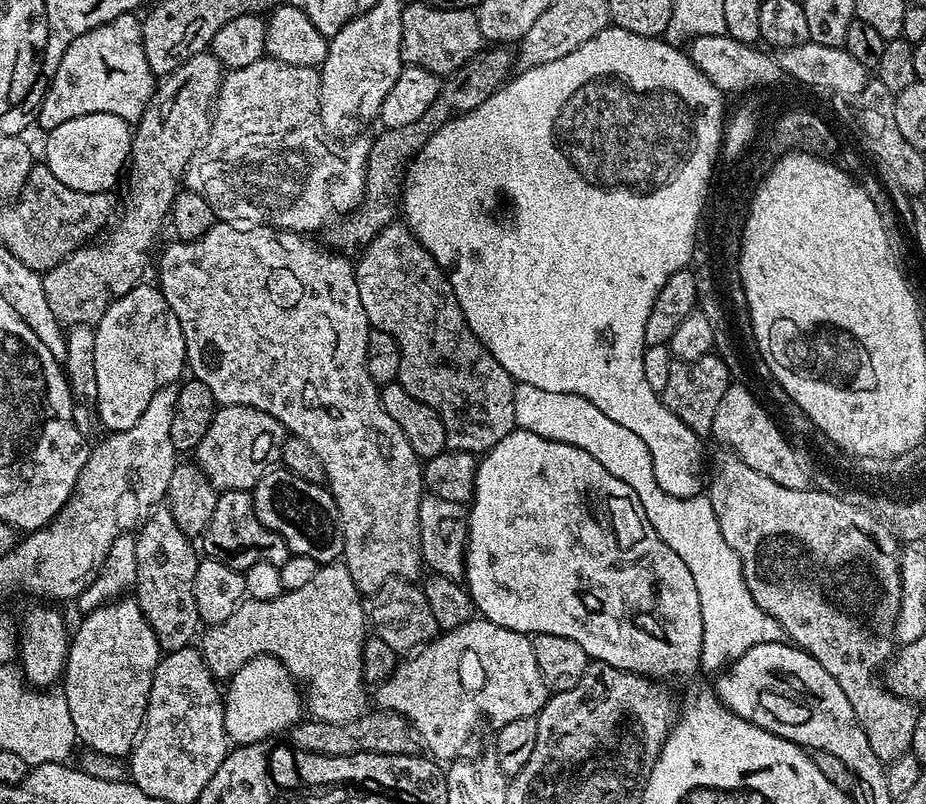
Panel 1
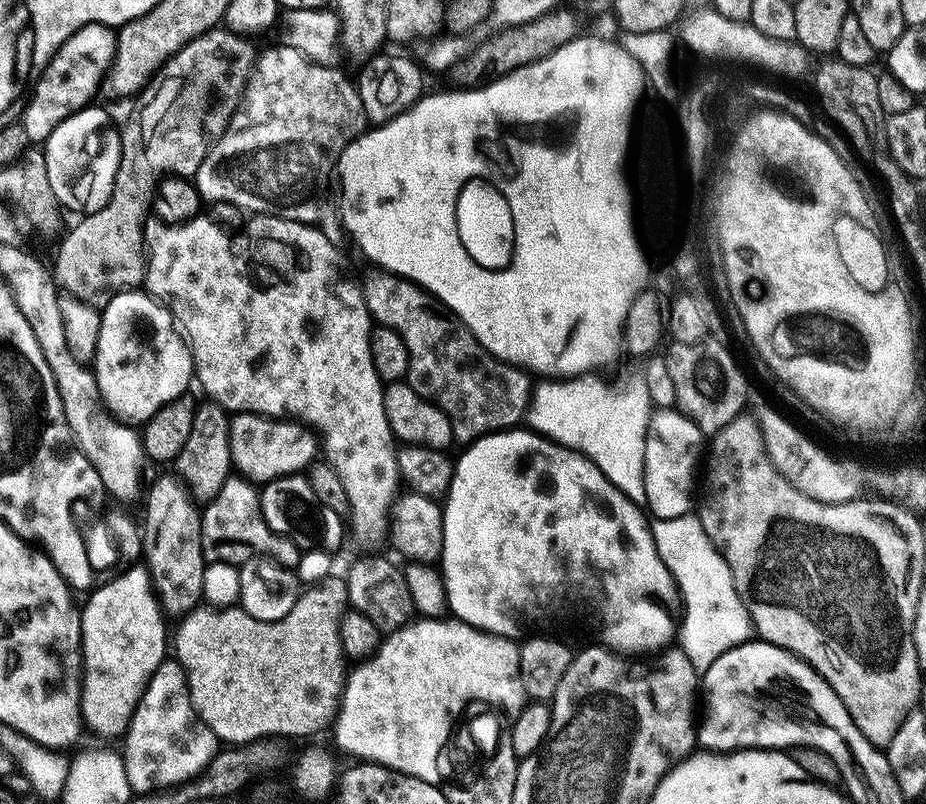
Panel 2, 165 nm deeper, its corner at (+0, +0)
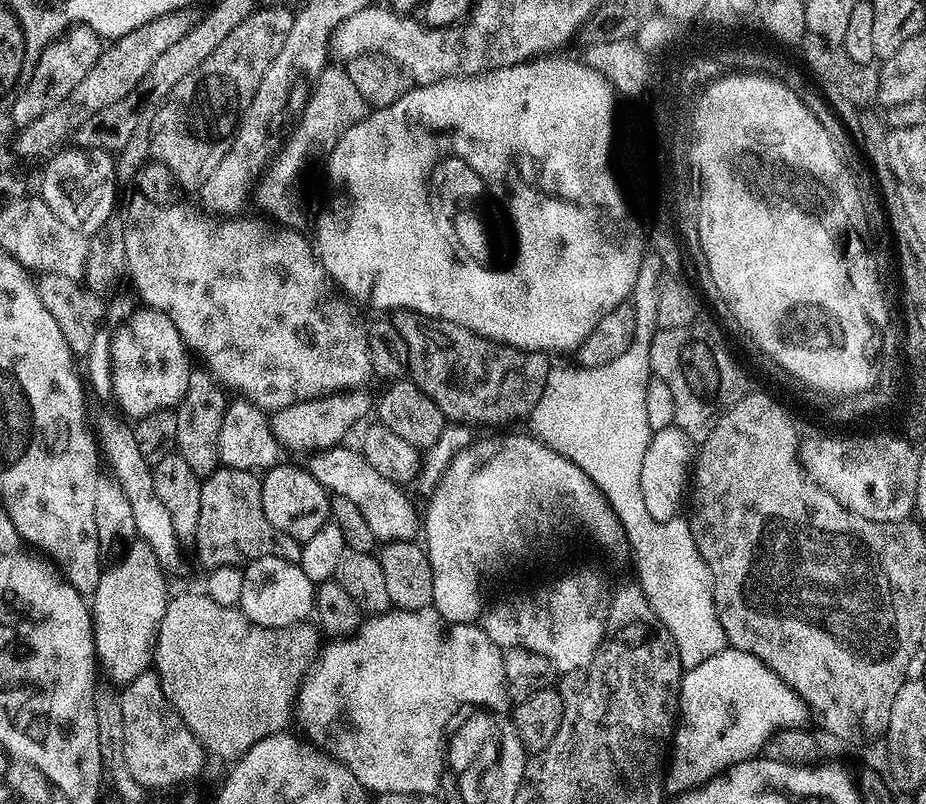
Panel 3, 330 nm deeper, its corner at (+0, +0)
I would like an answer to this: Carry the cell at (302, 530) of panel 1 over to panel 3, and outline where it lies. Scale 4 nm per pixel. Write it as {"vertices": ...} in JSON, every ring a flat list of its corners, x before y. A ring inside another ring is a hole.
{"vertices":[[277,463,275,468,269,468,263,473,260,489,262,490,262,510,266,510,266,518,270,518,270,526,282,530,282,534,290,534,290,538,301,542,314,538,322,526,330,520,330,493,323,488,307,467,299,468,296,464]]}

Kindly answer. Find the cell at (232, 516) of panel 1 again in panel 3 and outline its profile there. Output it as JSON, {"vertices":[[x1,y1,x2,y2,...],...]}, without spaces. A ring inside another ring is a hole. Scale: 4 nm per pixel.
{"vertices":[[223,466,203,477,200,485,202,506,198,506,198,526,194,543,205,569,246,566,252,560,267,556,299,564,301,541,270,526,270,518,266,518,266,510,262,510,260,482,261,477,255,471,247,472,241,468]]}

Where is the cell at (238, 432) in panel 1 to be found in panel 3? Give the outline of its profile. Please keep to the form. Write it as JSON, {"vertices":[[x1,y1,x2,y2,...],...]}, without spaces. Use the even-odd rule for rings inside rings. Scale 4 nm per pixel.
{"vertices":[[367,387,349,388,343,392,331,392,329,396,320,396,316,400,307,400,277,408,271,413,270,423,277,441,285,449,293,448,296,452,334,448,359,420,369,419,368,411,373,411,374,396,368,393]]}

